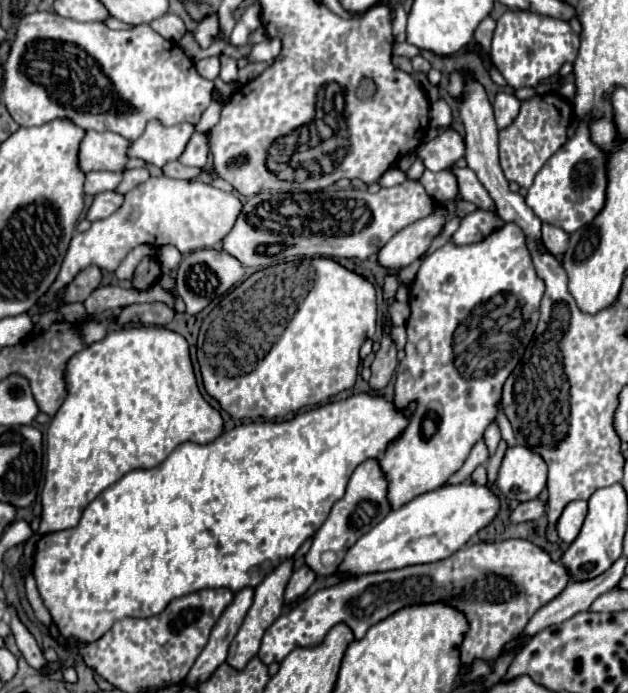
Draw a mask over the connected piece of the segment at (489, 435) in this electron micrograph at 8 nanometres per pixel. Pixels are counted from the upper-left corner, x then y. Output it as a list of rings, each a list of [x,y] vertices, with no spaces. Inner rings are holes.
[[[492,422],[484,432],[483,439],[487,445],[488,451],[493,455],[501,440],[501,433],[496,422]]]

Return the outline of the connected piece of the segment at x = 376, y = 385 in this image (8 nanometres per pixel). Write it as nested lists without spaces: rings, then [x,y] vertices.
[[[383,334],[381,348],[375,354],[375,360],[371,364],[371,378],[369,378],[371,390],[381,392],[389,384],[395,368],[397,368],[397,350],[395,350],[395,344],[393,344],[393,340],[387,334]]]

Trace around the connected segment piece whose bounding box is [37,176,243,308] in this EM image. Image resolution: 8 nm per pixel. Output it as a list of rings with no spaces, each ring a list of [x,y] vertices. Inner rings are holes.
[[[167,176],[149,178],[125,194],[125,204],[103,220],[95,220],[89,230],[77,232],[71,240],[61,270],[51,288],[39,298],[37,306],[49,306],[59,292],[87,266],[99,266],[101,270],[117,270],[121,260],[139,244],[163,246],[173,244],[181,254],[189,254],[201,248],[215,248],[233,228],[241,214],[241,200],[211,184],[199,180],[175,180]]]

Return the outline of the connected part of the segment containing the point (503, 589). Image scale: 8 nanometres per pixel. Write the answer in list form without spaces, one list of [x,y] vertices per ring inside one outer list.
[[[529,540],[481,542],[461,548],[439,562],[365,574],[337,586],[317,590],[307,598],[307,602],[281,614],[265,630],[257,656],[265,664],[281,662],[295,646],[315,646],[323,642],[327,630],[337,622],[347,622],[359,640],[365,636],[369,626],[385,620],[405,606],[445,602],[447,606],[461,610],[467,618],[469,628],[459,644],[459,660],[461,670],[469,670],[473,660],[493,662],[503,648],[515,640],[515,636],[523,634],[531,616],[565,590],[569,580],[571,576],[565,566],[553,562],[545,550]]]

